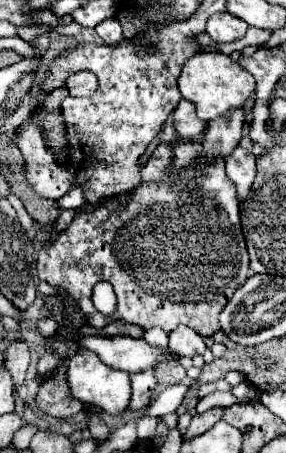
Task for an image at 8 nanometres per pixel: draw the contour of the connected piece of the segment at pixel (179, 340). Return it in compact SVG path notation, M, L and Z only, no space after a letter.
M177 326L169 332L169 350L177 356L195 356L205 352L205 342L193 328Z

